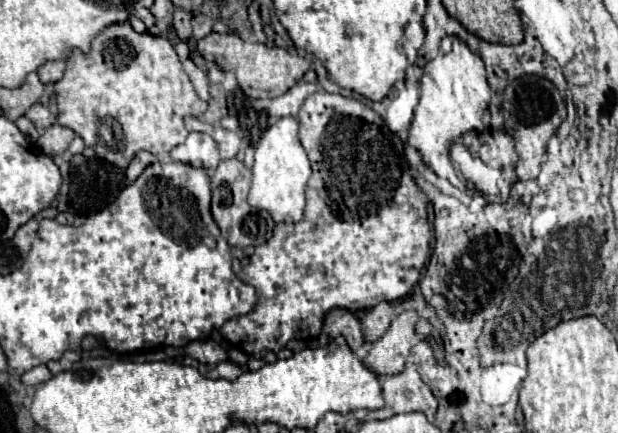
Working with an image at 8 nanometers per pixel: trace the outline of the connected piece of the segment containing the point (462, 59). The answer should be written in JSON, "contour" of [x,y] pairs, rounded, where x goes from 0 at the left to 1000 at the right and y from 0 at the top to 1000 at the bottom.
{"contour":[[[722,83],[712,97],[709,129],[689,148],[683,176],[680,236],[670,254],[660,328],[683,356],[686,374],[712,406],[744,430],[738,393],[728,374],[728,337],[735,319],[757,300],[786,300],[786,254],[793,236],[793,203],[786,189],[783,143],[741,83]]]}

